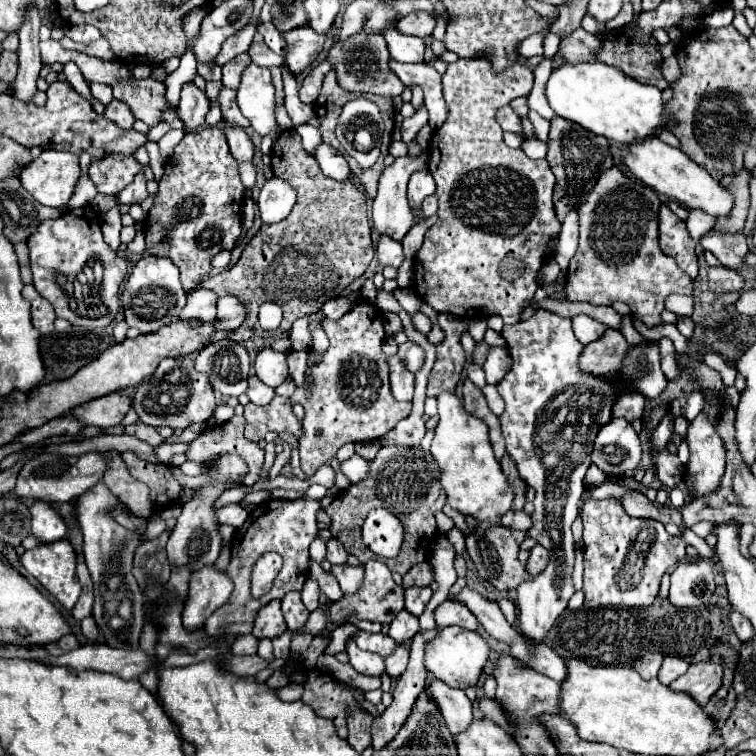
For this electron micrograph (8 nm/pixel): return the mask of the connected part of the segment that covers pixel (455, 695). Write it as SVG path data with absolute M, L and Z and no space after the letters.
M433 681L427 685L429 695L437 701L437 707L443 713L443 719L449 725L453 735L459 735L469 729L473 721L473 703L465 695L463 689L451 689L441 681Z

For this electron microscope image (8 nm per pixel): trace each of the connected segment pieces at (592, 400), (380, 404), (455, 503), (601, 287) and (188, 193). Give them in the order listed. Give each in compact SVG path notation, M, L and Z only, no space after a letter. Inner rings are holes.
M538 309L531 319L505 325L501 333L513 357L513 367L503 381L497 383L497 391L505 401L505 411L499 421L509 457L515 461L521 479L535 491L535 511L531 515L533 525L527 535L549 549L547 567L517 587L519 629L527 637L543 641L575 593L575 541L571 535L571 523L579 513L577 503L585 491L583 479L591 465L593 441L599 429L613 419L611 409L627 389L639 391L645 399L657 399L669 381L661 371L659 343L651 339L629 345L617 371L617 379L607 379L587 377L587 373L581 371L579 357L583 345L577 341L569 317ZM569 427L575 433L567 439L573 443L555 443L555 439L563 439L561 433L563 429L569 431Z
M359 301L341 319L325 319L323 329L329 337L329 347L321 353L319 363L311 363L317 353L309 351L305 383L291 397L291 403L301 403L305 409L299 453L301 469L307 477L321 465L331 465L341 445L377 441L411 413L411 405L401 405L389 391L389 367L381 351L385 321L377 305Z
M441 393L441 397L437 397L437 405L439 423L435 427L431 455L433 461L439 465L441 485L447 493L447 503L463 515L477 517L481 521L479 525L497 525L497 519L511 509L513 493L493 455L487 425L467 413L457 395Z
M619 167L607 169L587 199L579 205L579 249L567 267L565 297L569 301L587 301L593 305L623 301L629 305L633 319L645 323L647 327L663 325L661 311L665 309L665 299L671 293L693 295L693 281L659 249L659 207L661 199L651 187L621 173Z
M219 127L187 133L175 153L165 163L155 203L145 219L147 253L169 257L181 271L181 285L191 293L209 273L213 257L223 249L233 249L241 235L241 201L245 187L237 161L229 153L225 131Z

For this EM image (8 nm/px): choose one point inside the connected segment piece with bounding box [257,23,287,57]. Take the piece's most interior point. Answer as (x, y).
(272, 38)

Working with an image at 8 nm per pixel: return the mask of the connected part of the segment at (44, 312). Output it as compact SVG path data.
M25 285L23 287L23 297L31 303L31 317L33 317L33 327L41 333L47 335L53 331L53 321L55 321L55 313L53 307L49 305L49 301L45 301L37 289L33 285Z

